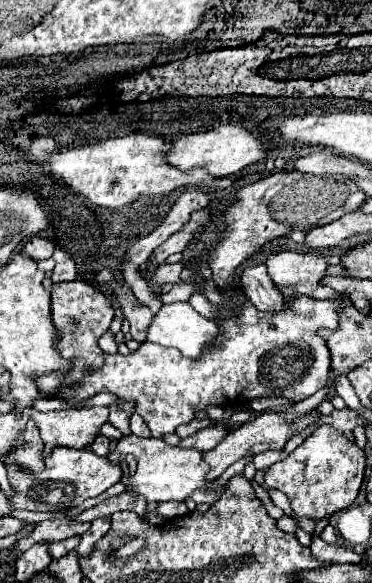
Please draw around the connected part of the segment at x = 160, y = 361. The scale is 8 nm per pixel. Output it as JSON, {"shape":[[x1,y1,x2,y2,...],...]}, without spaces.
{"shape":[[241,288,233,290,233,298,237,298,235,308,229,308,219,320,219,334,197,360,185,358,175,348,163,348,159,344,143,342,129,356,105,354,105,364,101,370,91,372,87,378,83,378,83,382,79,382,79,386,69,386,59,398,85,400,97,392,111,392,123,400,135,402,137,414,143,416,151,434,161,438,167,432,175,432,179,424,189,424,195,418,195,412,207,410,207,406,239,406,255,398,285,398,291,402,301,402,327,384,331,358,327,342,317,334,321,328,335,330,339,326,339,308,343,308,343,302,349,300,349,294,343,292,333,300,317,300,295,294,295,298,289,296,285,300,281,312,259,312,247,300]]}

